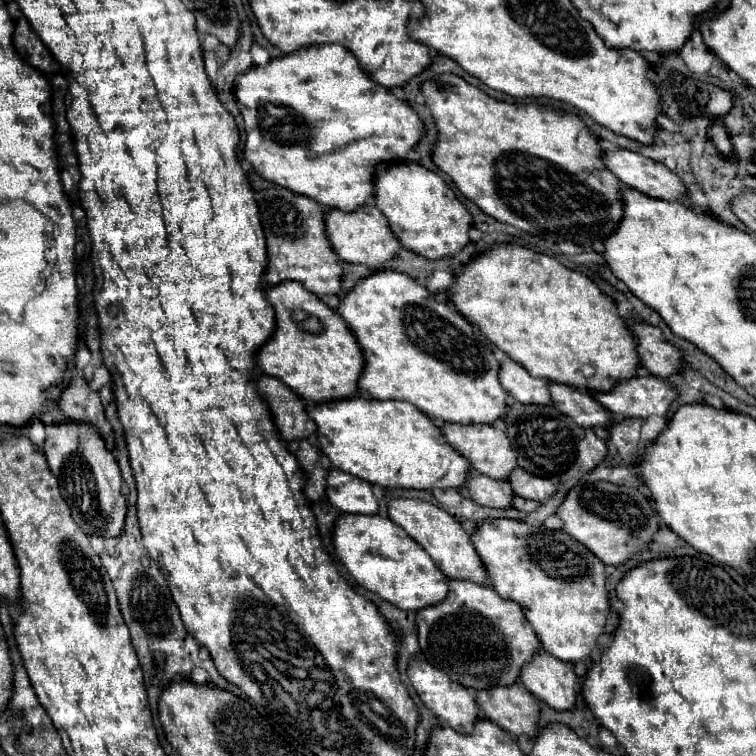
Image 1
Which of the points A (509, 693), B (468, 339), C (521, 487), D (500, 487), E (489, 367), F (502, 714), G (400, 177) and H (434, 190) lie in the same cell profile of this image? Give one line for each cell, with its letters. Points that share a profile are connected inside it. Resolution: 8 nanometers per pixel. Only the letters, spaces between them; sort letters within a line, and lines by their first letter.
A F
B E
C
D
G H

